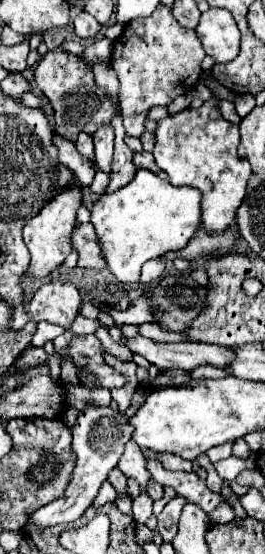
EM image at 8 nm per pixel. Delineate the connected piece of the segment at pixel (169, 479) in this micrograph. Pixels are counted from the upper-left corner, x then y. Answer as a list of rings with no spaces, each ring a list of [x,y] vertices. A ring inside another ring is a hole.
[[[147,459],[147,465],[157,483],[161,483],[163,487],[171,487],[179,497],[185,497],[187,501],[199,505],[207,513],[215,511],[215,507],[219,507],[221,503],[227,503],[221,493],[211,493],[205,485],[205,481],[199,475],[195,475],[193,471],[191,473],[185,473],[185,471],[173,473],[173,471],[163,469],[163,465],[155,459]]]

